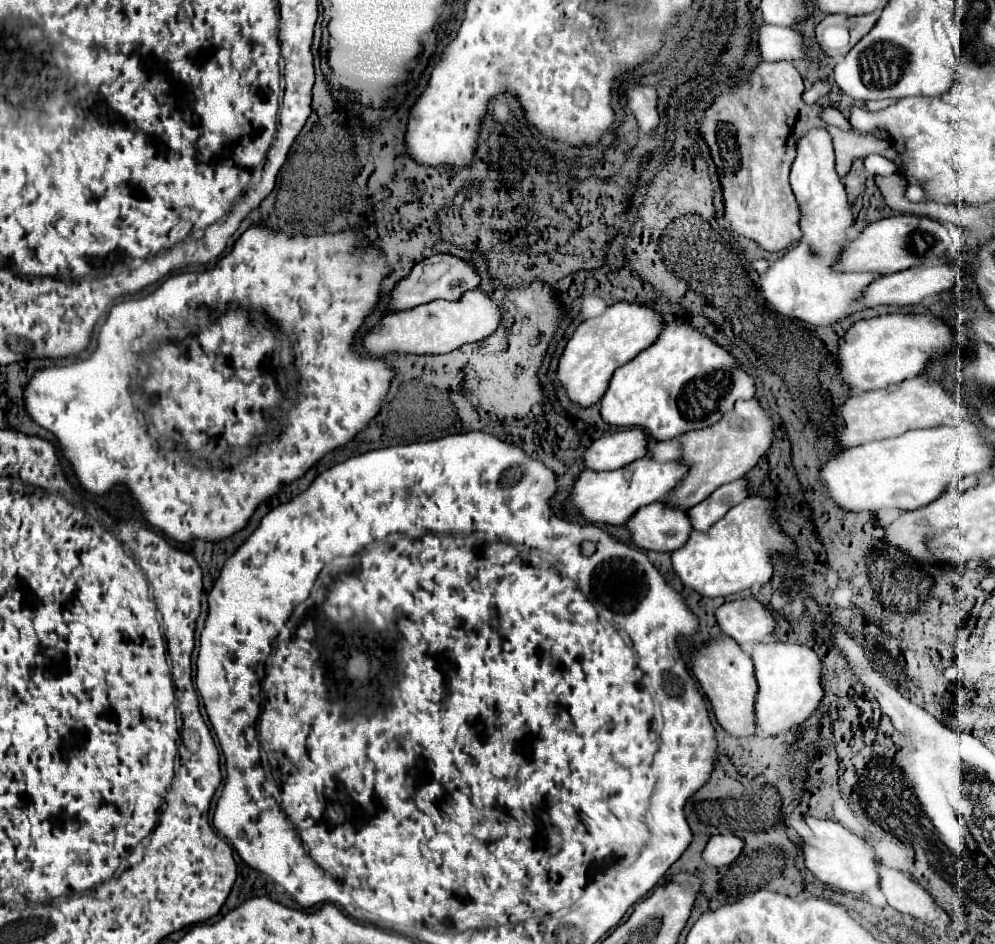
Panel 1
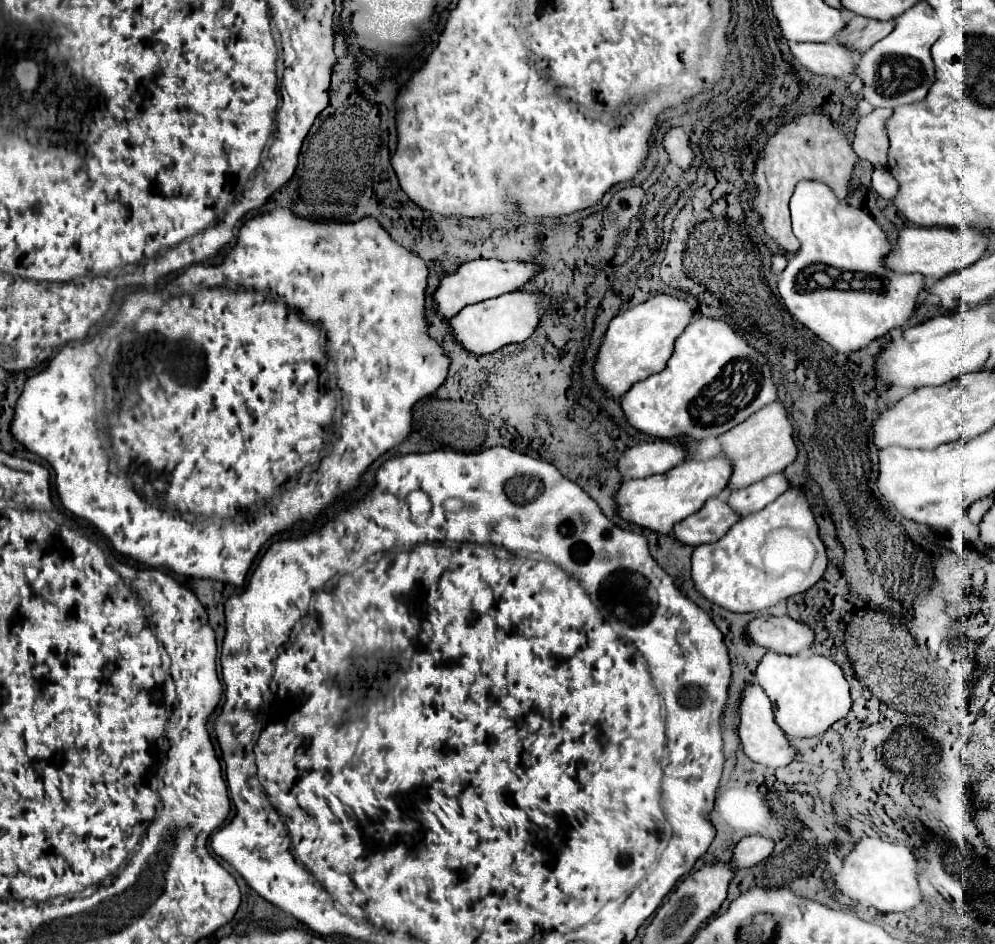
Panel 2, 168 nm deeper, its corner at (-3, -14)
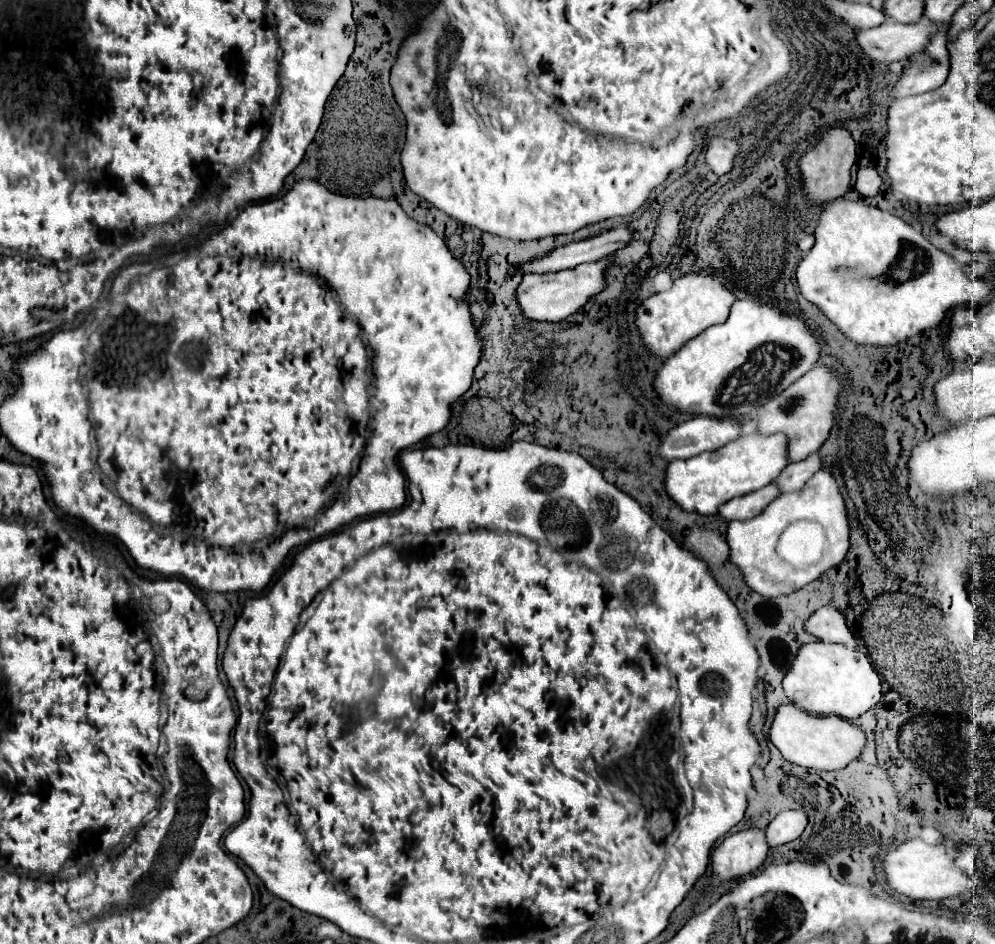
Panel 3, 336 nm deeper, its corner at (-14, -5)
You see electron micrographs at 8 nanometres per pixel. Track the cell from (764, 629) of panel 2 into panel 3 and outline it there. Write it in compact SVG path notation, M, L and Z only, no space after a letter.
M822 607L814 611L806 619L804 629L806 633L810 633L812 637L824 643L840 643L840 645L850 645L850 647L858 645L858 637L854 637L854 633L848 629L844 621L844 615L834 607Z

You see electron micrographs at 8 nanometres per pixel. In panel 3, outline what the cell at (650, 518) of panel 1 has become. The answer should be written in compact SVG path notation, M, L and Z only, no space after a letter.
M766 485L758 491L752 491L748 495L742 495L742 497L734 497L730 499L728 503L724 503L724 507L718 509L718 515L724 519L724 521L746 521L746 519L752 519L756 517L772 499L776 499L780 495L780 491L776 491L776 487L772 485Z

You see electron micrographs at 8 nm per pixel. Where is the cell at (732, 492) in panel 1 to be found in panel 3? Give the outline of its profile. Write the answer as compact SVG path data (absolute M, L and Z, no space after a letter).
M812 453L808 459L786 465L782 473L772 481L772 485L776 485L782 493L800 491L810 479L810 475L814 475L818 469L820 469L820 457L818 453Z

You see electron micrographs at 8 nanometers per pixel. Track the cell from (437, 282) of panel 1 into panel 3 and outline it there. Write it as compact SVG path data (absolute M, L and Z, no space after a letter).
M628 227L612 229L598 237L576 241L576 243L558 247L542 257L534 257L528 263L522 263L520 271L526 275L526 273L554 273L554 271L562 271L562 269L572 269L582 263L592 263L592 261L604 259L606 255L624 247L628 241L630 241Z

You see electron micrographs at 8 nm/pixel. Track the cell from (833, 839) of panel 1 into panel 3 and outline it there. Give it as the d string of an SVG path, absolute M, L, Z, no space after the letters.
M906 839L902 843L896 843L896 847L888 849L886 853L880 855L880 863L886 875L886 883L912 899L946 899L954 897L958 893L968 893L970 887L974 885L972 877L958 869L952 861L952 857L946 853L944 845L928 845L922 839Z

